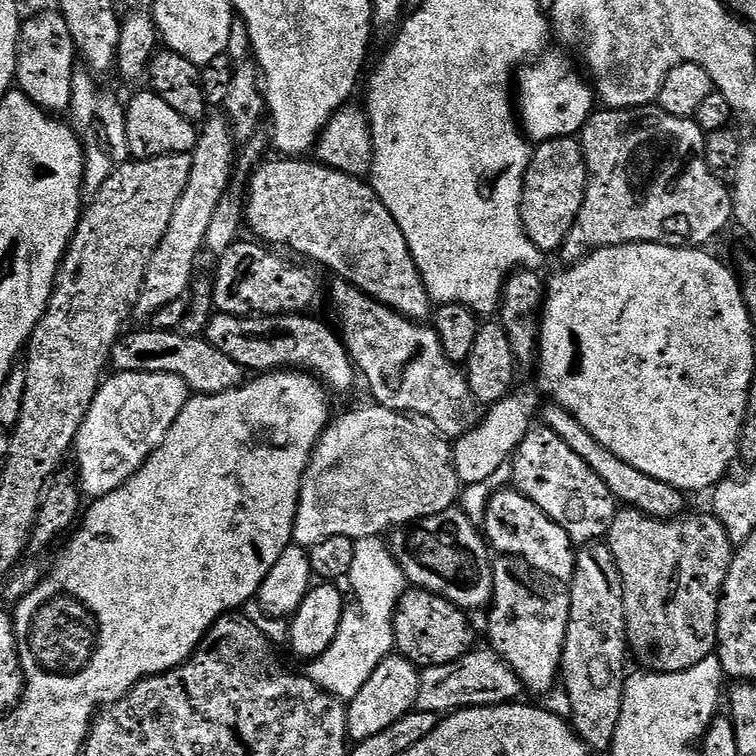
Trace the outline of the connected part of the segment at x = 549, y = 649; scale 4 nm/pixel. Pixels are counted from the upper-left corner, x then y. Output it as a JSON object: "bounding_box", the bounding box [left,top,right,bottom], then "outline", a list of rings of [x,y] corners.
{"bounding_box":[488,570,571,696],"outline":[[[500,570],[494,578],[492,610],[488,618],[490,648],[516,672],[530,695],[544,696],[559,679],[561,656],[567,634],[571,594],[569,589],[540,598],[510,573]]]}

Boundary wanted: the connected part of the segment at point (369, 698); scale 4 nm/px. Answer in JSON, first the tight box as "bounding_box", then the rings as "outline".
{"bounding_box":[347,652,420,742],"outline":[[[394,652],[385,657],[347,705],[349,739],[354,742],[368,739],[413,711],[420,692],[420,680],[420,670],[402,655]]]}

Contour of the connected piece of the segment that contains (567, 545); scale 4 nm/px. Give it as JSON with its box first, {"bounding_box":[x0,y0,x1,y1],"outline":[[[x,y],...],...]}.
{"bounding_box":[482,488,578,585],"outline":[[[507,488],[491,498],[482,530],[495,553],[524,558],[530,567],[562,582],[561,585],[572,582],[578,552],[569,534],[515,489]]]}

